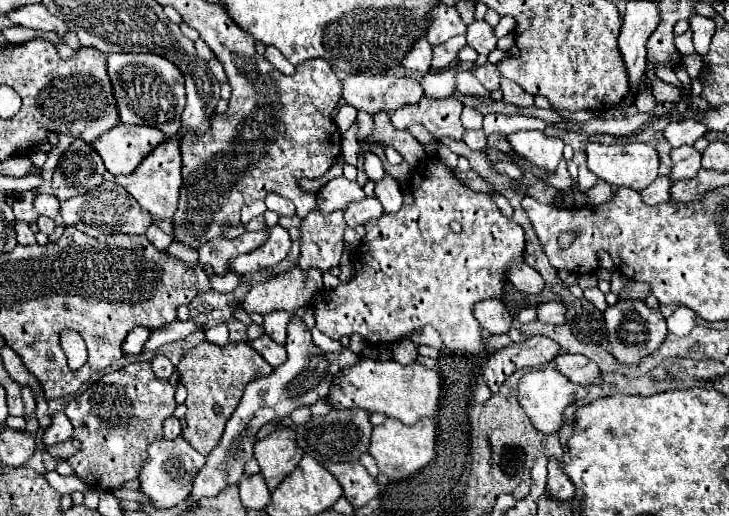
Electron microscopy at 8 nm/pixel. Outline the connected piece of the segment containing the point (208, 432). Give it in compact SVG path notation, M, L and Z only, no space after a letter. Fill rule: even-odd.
M200 342L180 358L176 368L180 372L180 382L188 390L188 428L182 432L182 436L204 456L208 456L220 444L224 426L240 404L246 384L274 372L274 368L248 342L228 342L226 346Z

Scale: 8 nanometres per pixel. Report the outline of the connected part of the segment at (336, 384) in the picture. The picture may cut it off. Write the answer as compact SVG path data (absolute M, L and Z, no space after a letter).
M366 358L352 368L344 368L334 376L332 394L328 400L336 408L362 408L368 412L382 412L390 418L398 418L404 424L416 424L424 416L436 416L440 404L442 376L434 368L426 368L418 362L402 366L398 362L380 362Z

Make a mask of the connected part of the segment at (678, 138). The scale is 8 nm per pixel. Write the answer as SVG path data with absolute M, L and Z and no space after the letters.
M686 118L678 124L668 124L664 130L666 140L672 144L672 148L680 148L684 144L694 144L698 138L702 138L706 134L706 124L702 124L700 120L692 120Z

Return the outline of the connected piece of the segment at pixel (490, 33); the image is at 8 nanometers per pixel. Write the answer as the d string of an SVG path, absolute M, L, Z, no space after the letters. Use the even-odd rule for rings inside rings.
M484 20L470 24L466 38L468 38L468 46L472 46L478 54L486 54L486 56L496 48L496 42L498 42L494 28ZM472 40L478 40L478 44L472 44Z

